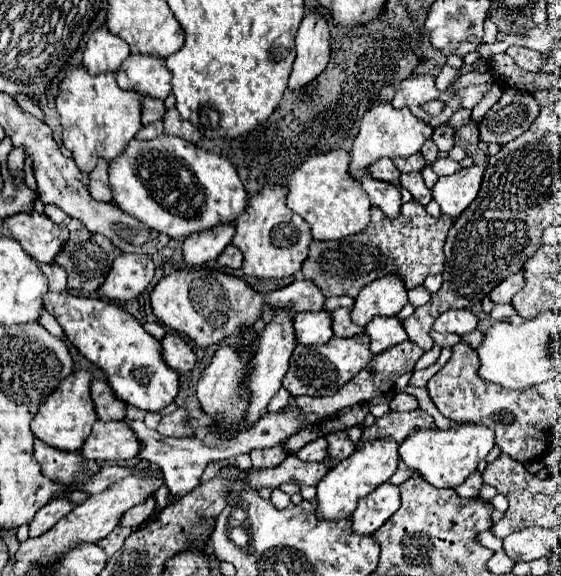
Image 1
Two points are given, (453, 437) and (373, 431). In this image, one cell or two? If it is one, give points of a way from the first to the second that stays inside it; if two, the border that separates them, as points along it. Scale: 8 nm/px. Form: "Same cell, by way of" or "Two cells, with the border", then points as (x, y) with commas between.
Two cells, with the border (399, 443), (401, 443), (401, 441), (404, 440), (404, 438), (408, 436), (409, 433), (415, 432), (417, 429), (428, 429), (435, 427)

